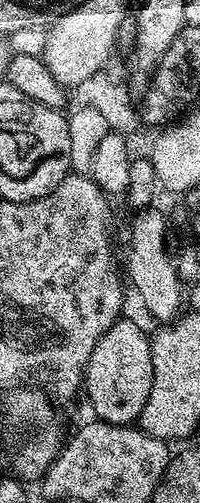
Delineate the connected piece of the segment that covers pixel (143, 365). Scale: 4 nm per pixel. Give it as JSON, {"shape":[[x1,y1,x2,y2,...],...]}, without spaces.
{"shape":[[121,318,98,338,90,354,88,364,84,367,83,391,88,391,88,400,92,403,91,415,107,424,132,426,150,398,150,386,154,378,152,365,152,341,149,333,143,332,132,320]]}

